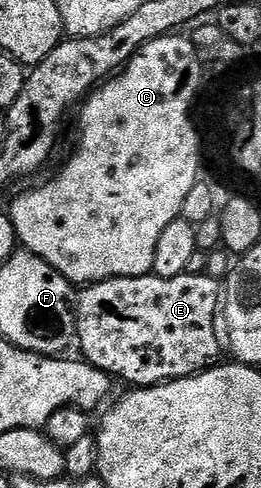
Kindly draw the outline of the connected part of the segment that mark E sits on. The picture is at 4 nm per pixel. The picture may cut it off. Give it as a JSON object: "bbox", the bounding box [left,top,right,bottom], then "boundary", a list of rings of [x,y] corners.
{"bbox":[74,272,221,388],"boundary":[[[153,272],[150,274],[146,274],[145,276],[141,276],[140,278],[110,278],[109,280],[105,280],[104,282],[93,282],[82,287],[83,290],[80,292],[78,291],[77,297],[74,299],[75,304],[75,337],[77,339],[77,346],[80,346],[83,349],[82,357],[86,359],[86,361],[90,362],[91,365],[97,367],[98,370],[104,370],[106,374],[111,375],[112,379],[118,380],[119,378],[123,382],[131,382],[127,383],[130,384],[132,387],[135,388],[142,388],[144,386],[160,386],[162,382],[172,382],[173,380],[181,380],[182,378],[191,378],[195,374],[199,374],[202,370],[209,370],[212,366],[216,365],[220,361],[219,358],[219,338],[221,342],[221,334],[215,331],[215,316],[217,320],[217,315],[220,313],[221,310],[221,286],[216,279],[211,278],[205,273],[201,274],[189,274],[185,273],[181,276],[173,276],[172,278],[158,278]]]}

